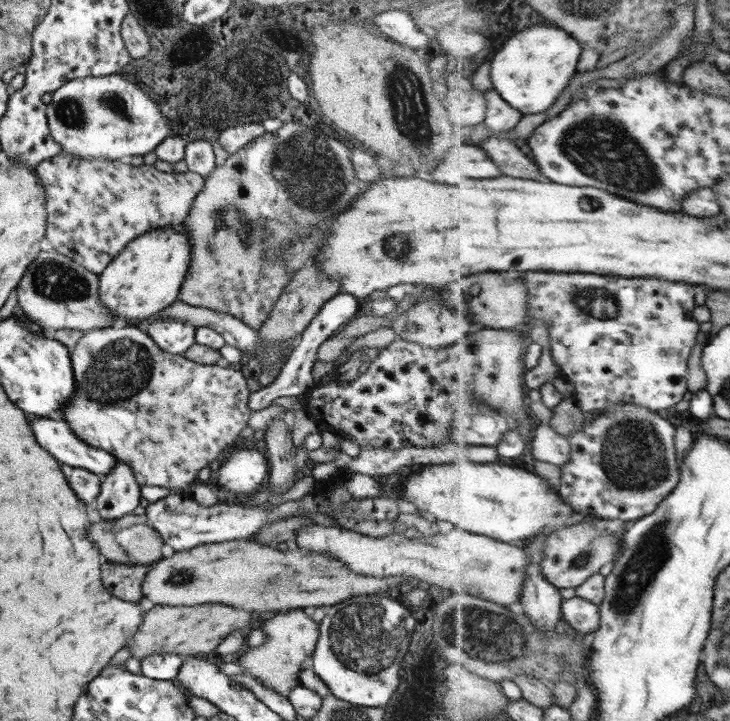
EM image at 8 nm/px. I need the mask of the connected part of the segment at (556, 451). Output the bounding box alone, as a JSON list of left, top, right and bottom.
[530,401,572,466]

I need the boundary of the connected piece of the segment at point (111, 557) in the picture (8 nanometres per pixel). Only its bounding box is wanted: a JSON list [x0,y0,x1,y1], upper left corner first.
[85,514,164,565]

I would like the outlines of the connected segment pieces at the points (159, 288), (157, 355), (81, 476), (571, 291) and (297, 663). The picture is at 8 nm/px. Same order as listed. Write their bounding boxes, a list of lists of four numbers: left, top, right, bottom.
[[98,225,191,320],[59,326,253,490],[60,464,102,508],[524,272,700,417],[233,609,320,697]]

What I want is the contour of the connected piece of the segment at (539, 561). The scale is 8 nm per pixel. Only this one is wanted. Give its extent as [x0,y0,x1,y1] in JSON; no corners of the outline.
[521,534,564,630]

